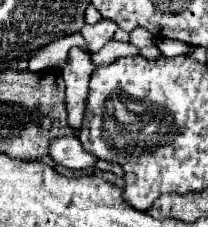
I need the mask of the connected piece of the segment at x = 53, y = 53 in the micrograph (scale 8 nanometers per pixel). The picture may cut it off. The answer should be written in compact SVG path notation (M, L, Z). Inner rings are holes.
M75 33L73 37L53 41L51 45L45 45L43 49L33 51L29 55L29 61L27 61L29 69L31 71L45 71L45 69L51 69L51 67L61 67L65 63L65 57L67 57L71 45L81 45L81 47L87 49L87 45L83 43L83 37L79 33Z

